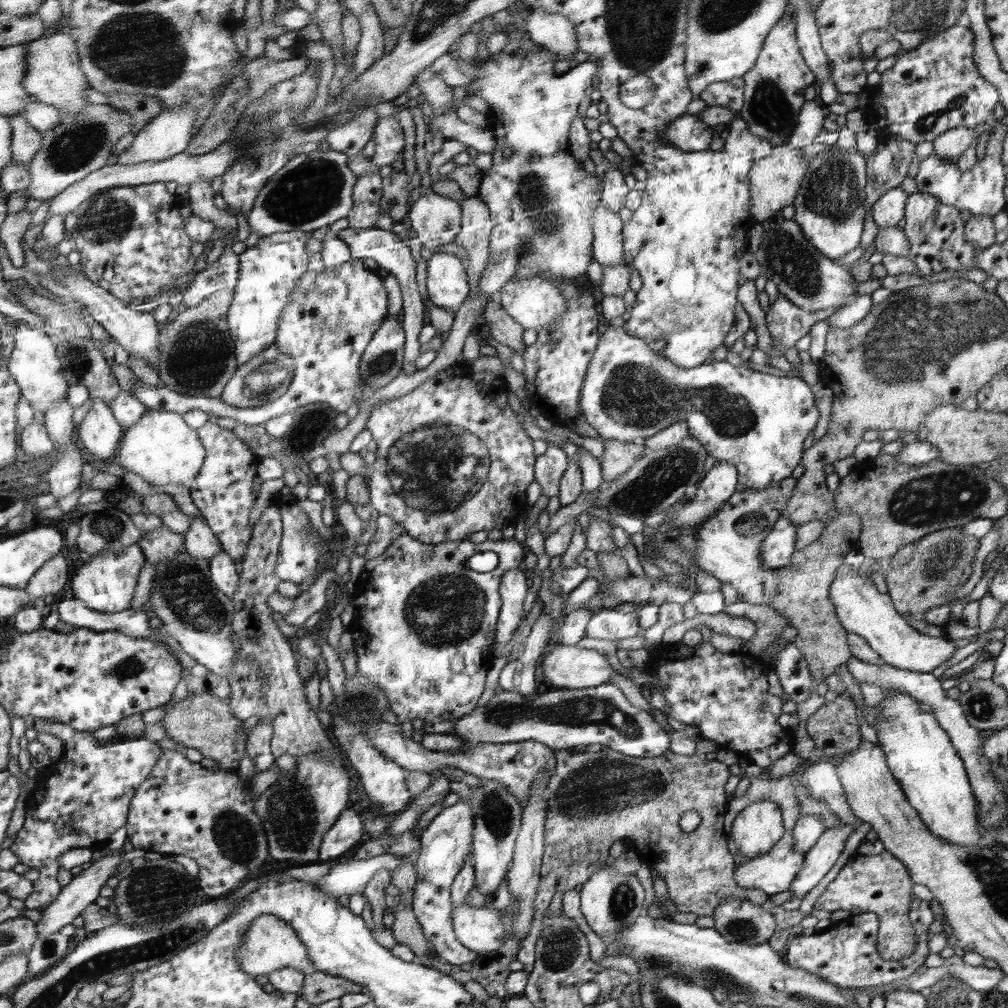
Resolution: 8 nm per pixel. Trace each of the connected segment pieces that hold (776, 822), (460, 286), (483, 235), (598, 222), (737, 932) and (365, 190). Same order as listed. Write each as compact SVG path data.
M760 800L748 804L736 816L730 838L736 850L749 859L771 852L784 834L780 806L770 800Z
M434 250L427 261L426 272L426 289L430 302L448 312L458 313L467 301L470 290L460 258Z
M477 194L465 196L462 206L463 229L456 234L455 241L466 248L468 279L475 294L475 287L490 256L489 240L494 223L488 205Z
M599 200L593 216L595 226L594 258L600 265L615 266L624 263L623 223L618 213L610 211Z
M741 899L725 901L712 918L714 929L720 931L728 942L758 944L768 941L780 930L767 905L755 906Z
M368 173L356 179L352 191L353 207L347 219L349 228L371 229L380 216L383 178Z

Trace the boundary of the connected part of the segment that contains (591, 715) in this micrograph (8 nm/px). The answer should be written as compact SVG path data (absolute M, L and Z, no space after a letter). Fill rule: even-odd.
M606 683L590 689L549 689L539 693L534 698L524 698L524 694L518 694L514 690L503 690L487 702L485 706L476 706L472 714L460 718L450 730L452 735L462 737L468 745L478 743L505 743L535 740L544 743L556 752L572 750L572 748L585 748L590 745L600 744L602 747L620 751L621 754L637 758L662 757L671 750L671 738L669 732L662 730L654 717L646 710L632 706L624 692L618 685Z

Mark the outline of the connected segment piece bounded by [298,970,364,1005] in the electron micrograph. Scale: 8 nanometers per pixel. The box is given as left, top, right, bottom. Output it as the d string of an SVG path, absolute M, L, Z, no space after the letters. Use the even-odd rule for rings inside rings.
M315 970L304 977L298 996L310 1004L318 1005L348 993L364 993L364 990L362 990L362 986L358 986L350 980Z

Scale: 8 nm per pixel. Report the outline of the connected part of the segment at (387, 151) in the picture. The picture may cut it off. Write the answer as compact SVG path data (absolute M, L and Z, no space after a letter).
M396 116L379 118L374 127L374 155L370 157L373 164L378 166L391 165L398 156L404 154L404 132Z

